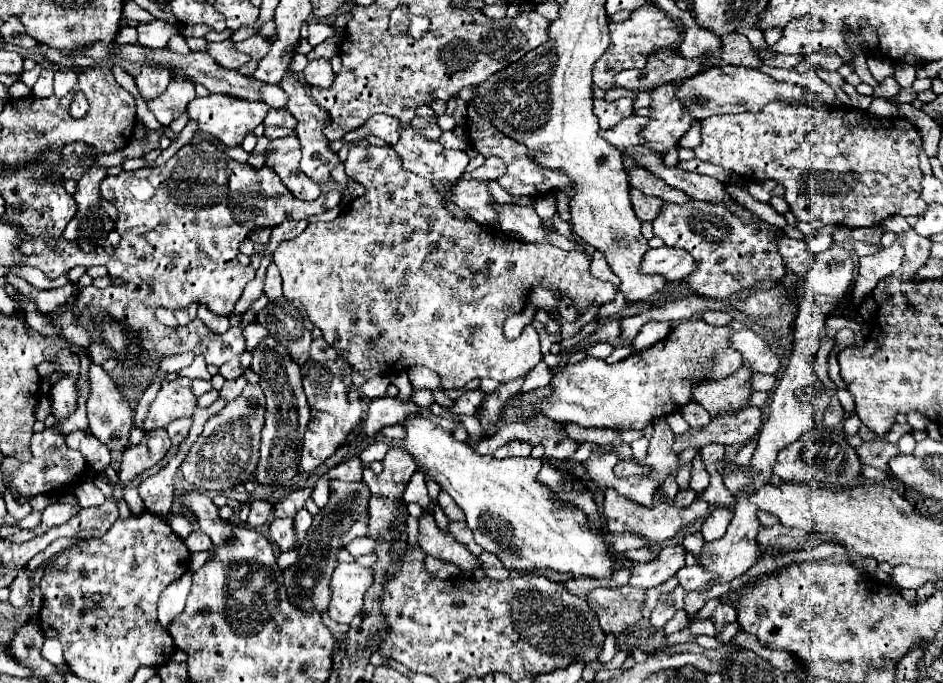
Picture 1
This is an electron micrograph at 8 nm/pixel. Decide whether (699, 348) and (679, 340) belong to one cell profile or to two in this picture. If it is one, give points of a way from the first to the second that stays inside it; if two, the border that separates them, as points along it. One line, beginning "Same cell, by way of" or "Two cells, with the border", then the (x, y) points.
Same cell, by way of (689, 347)

